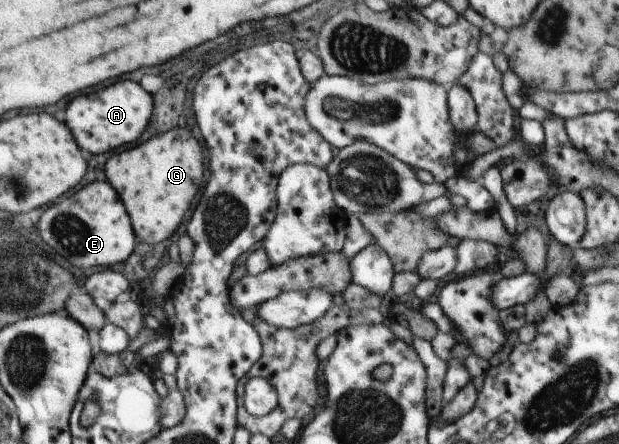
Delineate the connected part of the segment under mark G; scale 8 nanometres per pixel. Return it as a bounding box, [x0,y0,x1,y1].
[104,129,204,247]

